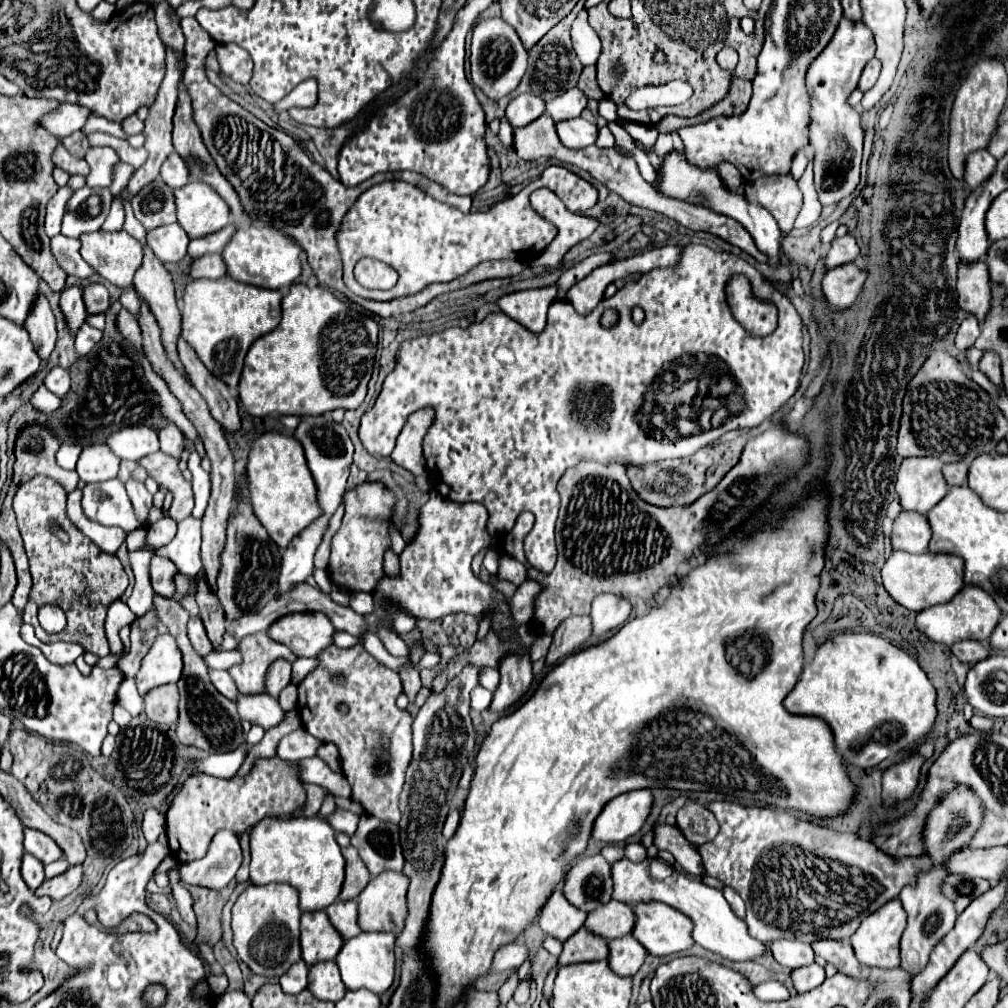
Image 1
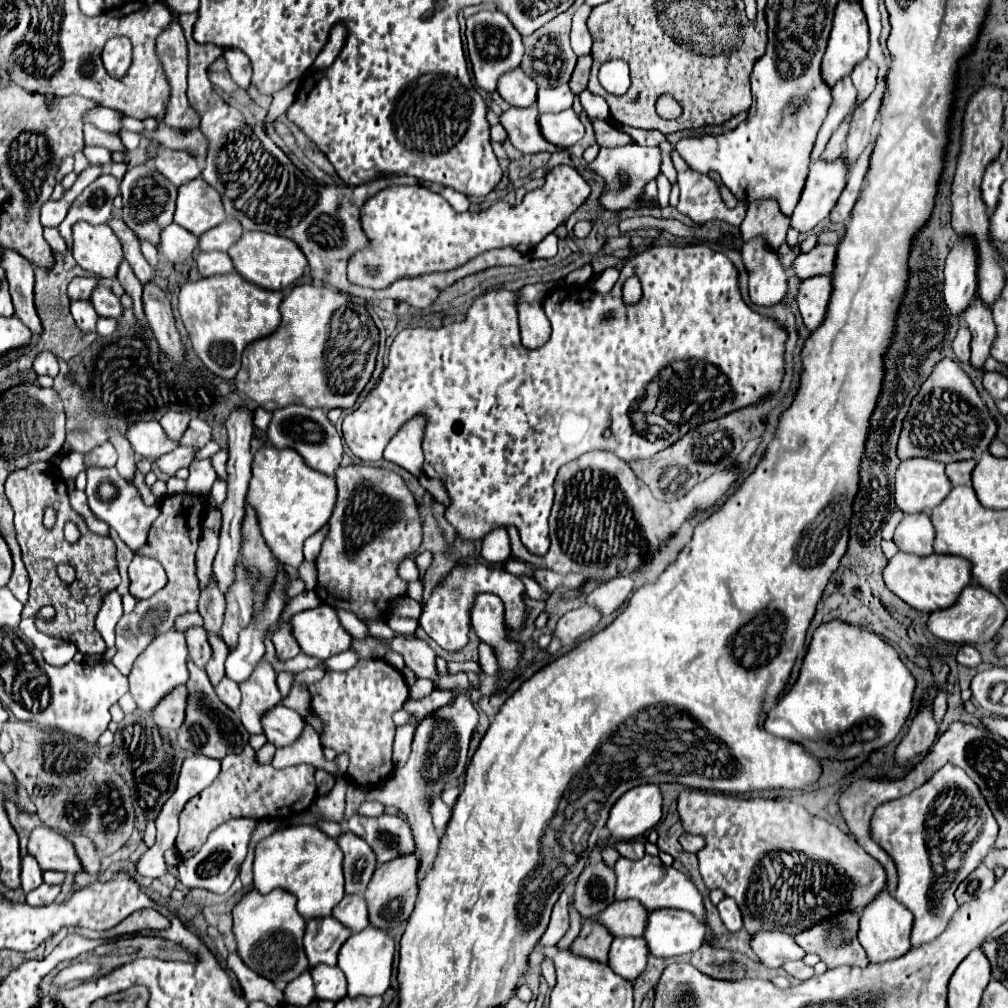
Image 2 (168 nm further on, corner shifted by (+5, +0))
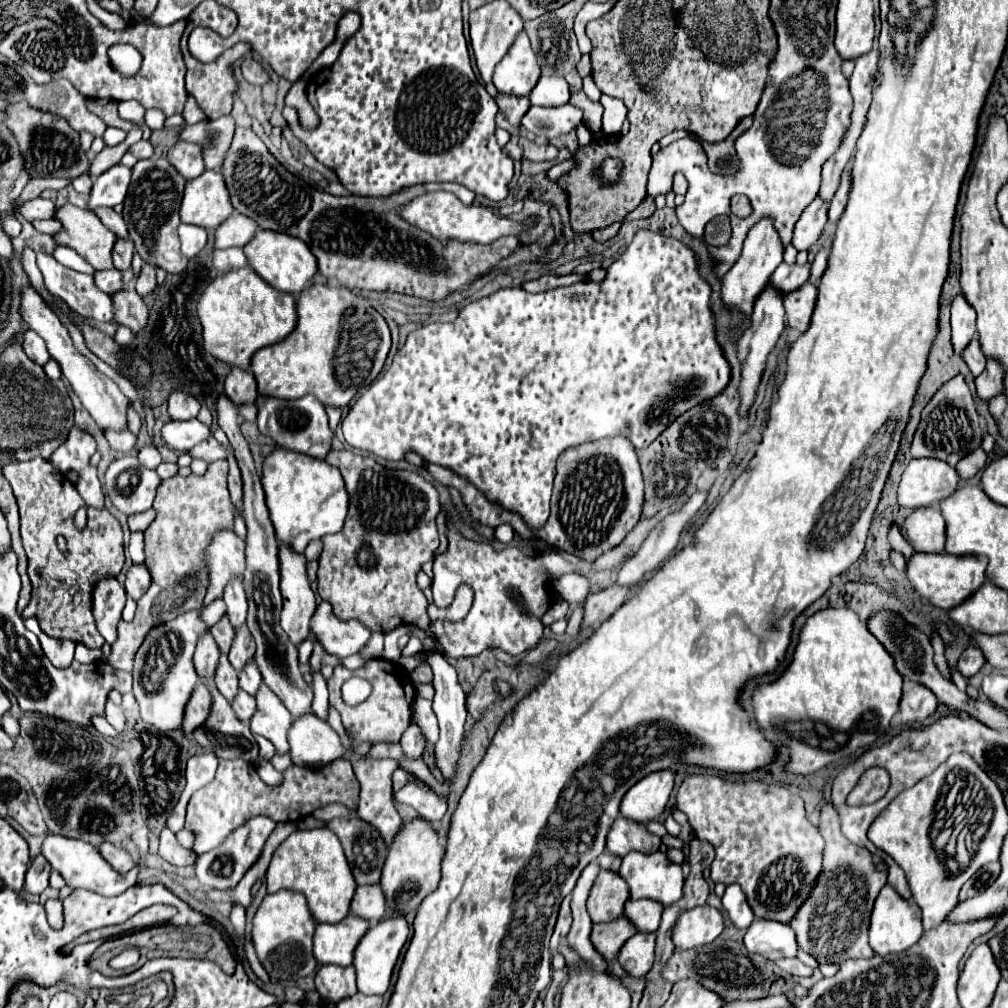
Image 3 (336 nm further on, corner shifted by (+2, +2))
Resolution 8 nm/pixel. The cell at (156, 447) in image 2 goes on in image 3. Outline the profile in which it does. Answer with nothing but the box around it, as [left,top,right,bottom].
[161,419,211,453]

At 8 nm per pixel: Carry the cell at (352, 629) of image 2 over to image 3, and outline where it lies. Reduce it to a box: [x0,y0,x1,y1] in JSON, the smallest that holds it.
[361,631,383,657]

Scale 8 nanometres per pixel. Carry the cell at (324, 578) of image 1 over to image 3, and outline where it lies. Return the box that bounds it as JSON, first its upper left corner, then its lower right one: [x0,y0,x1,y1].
[261,447,349,553]

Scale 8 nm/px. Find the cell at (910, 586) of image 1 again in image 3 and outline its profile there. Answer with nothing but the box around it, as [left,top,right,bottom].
[907,553,987,609]

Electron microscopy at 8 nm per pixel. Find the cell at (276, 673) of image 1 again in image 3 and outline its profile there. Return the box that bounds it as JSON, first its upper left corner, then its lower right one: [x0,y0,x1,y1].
[279,543,315,645]

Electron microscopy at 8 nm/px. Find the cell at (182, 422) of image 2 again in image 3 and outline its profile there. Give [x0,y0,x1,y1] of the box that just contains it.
[169,391,201,421]

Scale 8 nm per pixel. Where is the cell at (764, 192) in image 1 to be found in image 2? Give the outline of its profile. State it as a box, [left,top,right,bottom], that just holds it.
[740,199,790,249]

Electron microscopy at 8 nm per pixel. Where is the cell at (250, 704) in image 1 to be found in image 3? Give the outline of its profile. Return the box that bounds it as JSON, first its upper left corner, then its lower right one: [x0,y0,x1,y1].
[289,715,349,769]

